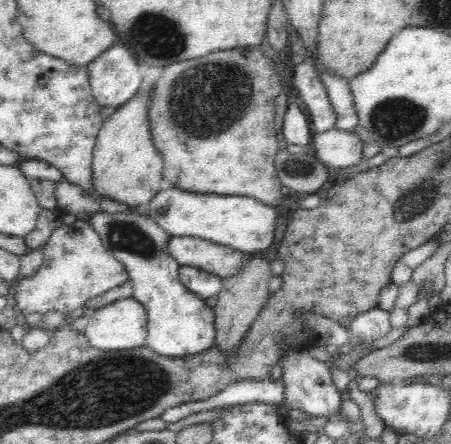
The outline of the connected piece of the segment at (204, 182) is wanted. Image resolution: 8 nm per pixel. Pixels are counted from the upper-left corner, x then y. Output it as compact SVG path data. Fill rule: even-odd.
M256 46L230 48L202 58L167 64L159 78L153 86L149 119L153 143L163 158L163 178L188 192L246 196L267 206L278 207L284 194L281 193L282 184L274 168L275 156L279 151L274 127L274 104L282 91L282 76L274 58ZM236 120L240 120L240 134L224 134Z

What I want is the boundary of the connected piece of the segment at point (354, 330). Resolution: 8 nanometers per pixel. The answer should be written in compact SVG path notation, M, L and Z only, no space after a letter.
M379 306L357 314L349 327L351 336L372 342L384 339L394 329L389 311Z

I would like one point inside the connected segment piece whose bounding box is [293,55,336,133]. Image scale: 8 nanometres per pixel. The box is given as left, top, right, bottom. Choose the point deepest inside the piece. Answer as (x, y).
(322, 118)

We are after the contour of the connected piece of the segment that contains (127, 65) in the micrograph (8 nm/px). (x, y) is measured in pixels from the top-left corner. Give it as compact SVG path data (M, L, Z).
M120 42L87 64L89 83L101 107L122 106L140 88L143 68L135 54Z

